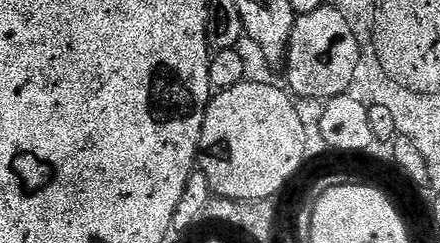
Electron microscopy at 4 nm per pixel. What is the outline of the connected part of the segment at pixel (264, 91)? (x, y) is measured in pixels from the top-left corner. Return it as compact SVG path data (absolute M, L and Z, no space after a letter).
M246 79L241 81L235 87L227 87L220 91L214 92L209 98L209 106L205 112L205 118L203 119L203 131L201 132L201 151L199 154L199 169L205 172L205 181L214 190L212 191L218 197L226 197L232 201L264 201L268 202L269 197L273 197L297 172L301 169L301 164L305 161L305 152L307 152L307 146L304 139L303 126L299 123L298 112L294 105L294 98L290 96L284 88L281 89L277 85L268 85L265 81L252 81L252 79Z

